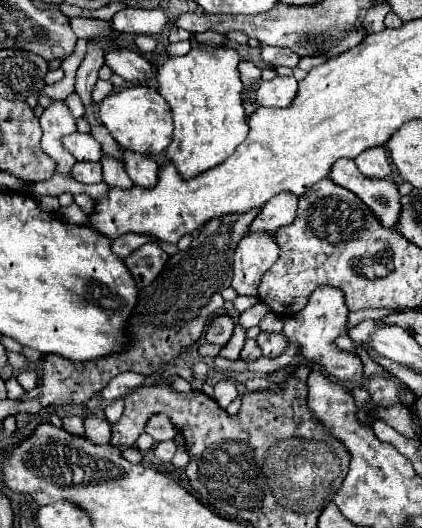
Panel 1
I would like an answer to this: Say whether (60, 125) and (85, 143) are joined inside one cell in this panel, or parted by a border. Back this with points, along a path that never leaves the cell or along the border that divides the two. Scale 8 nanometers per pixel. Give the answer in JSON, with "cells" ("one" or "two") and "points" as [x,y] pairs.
{"cells":"two","points":[[77,132],[74,132],[73,134],[68,134],[67,136],[64,136],[61,139],[62,146],[77,161]]}

